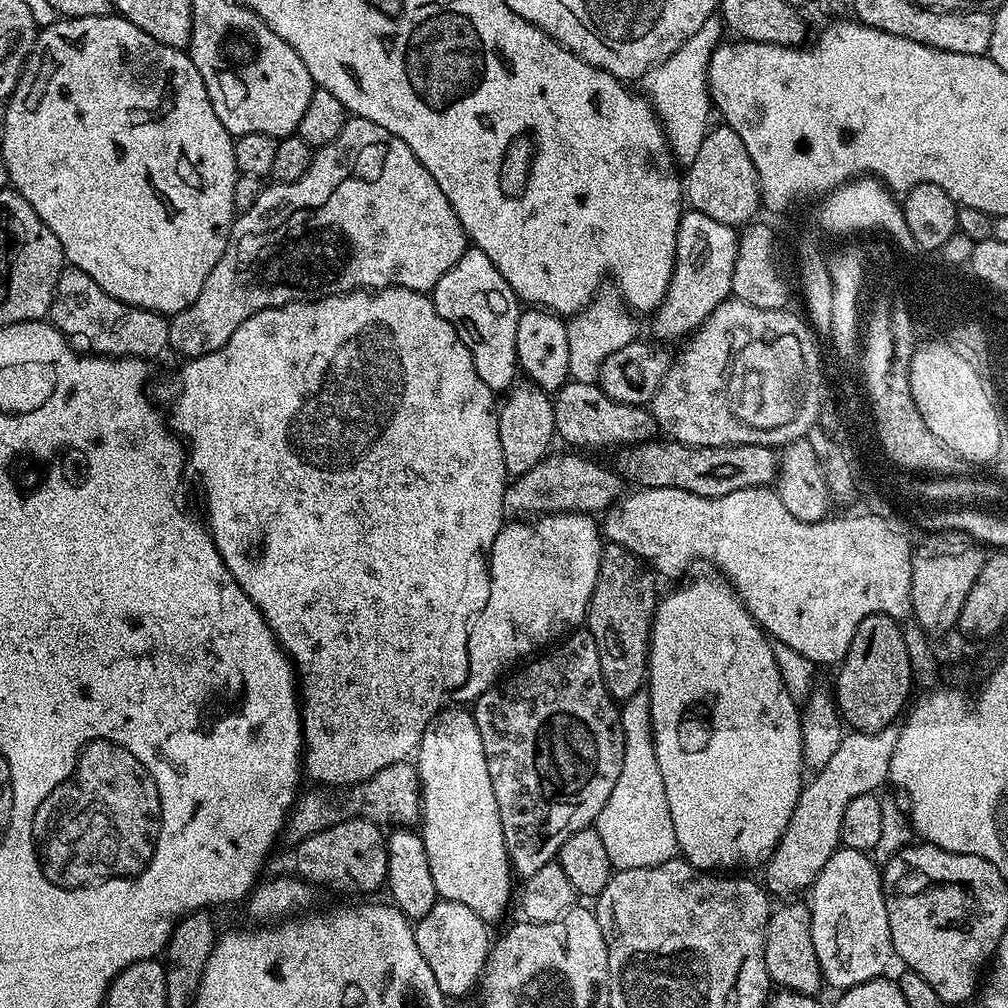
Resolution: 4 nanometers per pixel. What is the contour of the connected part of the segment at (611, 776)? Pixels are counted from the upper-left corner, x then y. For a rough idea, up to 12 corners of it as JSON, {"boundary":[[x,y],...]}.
{"boundary":[[591,632],[470,708],[513,873],[595,825],[624,731]]}

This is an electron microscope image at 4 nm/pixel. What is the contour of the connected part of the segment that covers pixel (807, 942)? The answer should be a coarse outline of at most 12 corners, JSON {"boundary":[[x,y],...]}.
{"boundary":[[784,905],[764,930],[768,979],[816,996],[812,910]]}

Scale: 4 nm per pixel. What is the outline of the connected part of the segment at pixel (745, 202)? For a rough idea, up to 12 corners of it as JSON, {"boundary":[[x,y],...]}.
{"boundary":[[713,127],[687,169],[686,200],[714,222],[761,211],[742,138]]}

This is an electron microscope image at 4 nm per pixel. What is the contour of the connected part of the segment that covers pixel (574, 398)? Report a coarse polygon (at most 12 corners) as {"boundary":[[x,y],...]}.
{"boundary":[[599,383],[554,393],[559,439],[576,450],[643,444],[647,407],[614,402]]}

